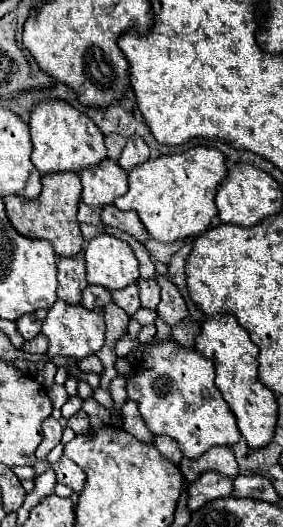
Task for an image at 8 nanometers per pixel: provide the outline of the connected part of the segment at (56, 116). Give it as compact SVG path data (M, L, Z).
M43 100L33 106L29 118L33 154L31 162L41 174L49 172L79 172L83 168L95 166L107 156L107 148L103 144L103 134L95 126L95 122L81 114L75 106L61 100Z

